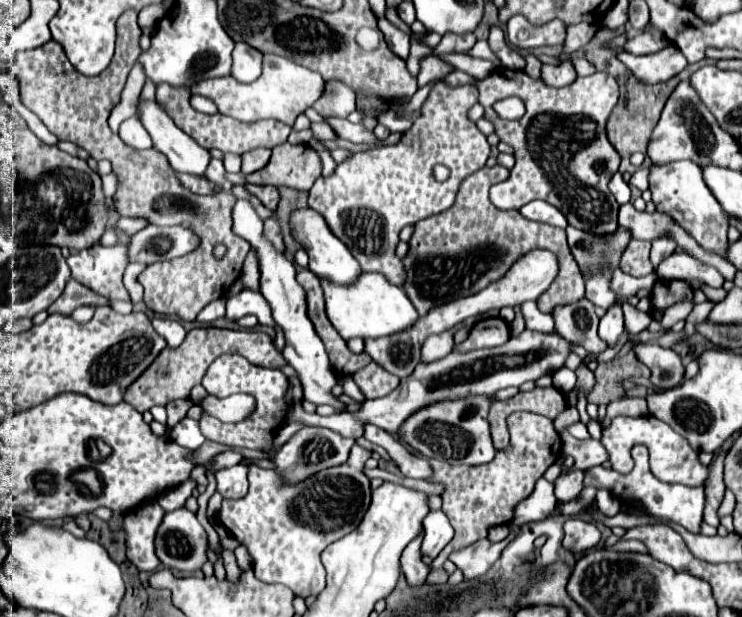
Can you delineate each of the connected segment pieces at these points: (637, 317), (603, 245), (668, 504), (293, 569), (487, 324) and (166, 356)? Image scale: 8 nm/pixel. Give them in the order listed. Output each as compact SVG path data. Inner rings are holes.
M623 299L623 313L625 313L625 327L629 333L641 333L647 329L647 325L651 323L651 315L643 313L635 307L631 307L625 299Z
M571 225L565 231L567 231L569 249L571 249L577 265L585 273L585 285L587 285L585 295L587 295L587 299L591 299L595 303L595 307L609 309L609 305L613 305L615 299L617 299L617 293L611 289L611 277L613 277L613 271L619 269L619 257L623 255L623 249L627 249L627 243L633 239L631 231L623 229L623 227L617 227L615 233L595 235L595 233L573 229Z
M637 445L635 447L635 469L629 475L621 475L613 469L607 467L591 467L585 473L585 487L595 487L595 489L605 489L613 497L617 497L621 503L639 503L649 515L667 519L671 523L677 523L685 527L691 533L701 531L703 523L703 509L705 509L705 489L703 487L685 487L685 485L669 485L653 477L649 463L647 463L647 447Z
M355 443L347 463L325 469L309 477L307 481L301 481L295 487L281 483L281 479L269 469L261 469L255 465L249 467L249 493L243 499L225 499L221 511L217 513L217 519L219 523L223 523L223 527L231 531L231 535L243 547L247 547L253 559L253 571L257 579L265 583L281 583L289 587L297 597L303 597L303 599L307 599L309 595L319 595L325 589L325 569L321 563L323 549L329 543L351 533L361 521L363 513L369 509L371 487L369 487L369 477L363 473L365 461L369 457L371 457L371 451Z
M493 317L493 319L479 319L469 337L455 345L453 351L457 353L467 353L467 351L475 351L475 349L483 349L483 347L495 347L495 345L505 345L511 339L511 331L509 325L501 319L501 317Z
M191 329L185 341L179 347L165 347L159 357L149 365L149 369L131 385L125 393L125 401L133 405L139 413L149 411L155 405L167 405L175 399L189 399L189 393L195 385L201 383L207 367L223 353L239 353L255 365L279 369L285 365L283 355L275 349L269 335L261 331L231 331L231 329Z

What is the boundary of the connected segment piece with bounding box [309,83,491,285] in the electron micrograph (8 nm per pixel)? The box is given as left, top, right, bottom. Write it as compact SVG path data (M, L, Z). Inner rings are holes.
M437 83L421 107L421 117L413 123L409 131L403 133L397 145L351 153L345 161L337 163L335 171L329 177L319 177L315 181L315 185L309 191L309 207L323 215L333 235L339 237L349 247L349 251L361 263L363 271L383 273L391 283L401 285L405 279L405 271L401 259L395 255L399 231L411 223L417 223L421 219L427 219L449 209L455 203L455 193L459 191L461 181L485 167L487 157L491 153L491 145L487 143L487 137L477 129L477 125L469 119L469 109L477 101L479 91L473 85L451 89L445 83ZM435 165L445 165L451 171L447 181L437 181L433 177Z

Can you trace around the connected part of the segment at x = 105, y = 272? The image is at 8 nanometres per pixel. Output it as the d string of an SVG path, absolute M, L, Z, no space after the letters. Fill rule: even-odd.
M93 245L67 257L71 275L87 285L91 291L107 299L129 299L129 291L123 285L123 273L129 265L127 245Z

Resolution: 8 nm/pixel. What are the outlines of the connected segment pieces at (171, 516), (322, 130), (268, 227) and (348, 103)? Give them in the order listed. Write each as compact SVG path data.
M185 507L165 513L155 547L157 557L169 569L199 571L207 563L207 533L197 515Z
M323 121L323 123L313 123L313 125L311 125L311 131L313 131L319 139L323 139L323 141L337 141L337 139L339 139L337 133L333 133L325 121Z
M273 213L265 221L265 235L267 235L267 239L273 241L273 245L277 245L277 249L283 249L283 233L281 233L281 225L279 225L279 219L277 219L277 213Z
M325 81L325 89L313 109L323 117L347 117L355 109L355 93L343 81Z

